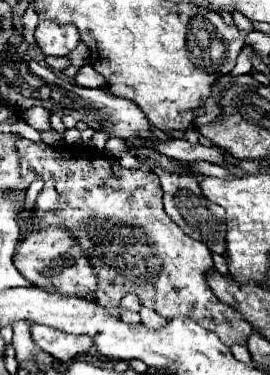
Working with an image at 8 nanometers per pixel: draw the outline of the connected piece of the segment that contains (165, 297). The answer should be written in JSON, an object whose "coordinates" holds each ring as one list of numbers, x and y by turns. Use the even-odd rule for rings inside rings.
{"coordinates":[[18,137,16,151,18,151,20,175,22,175,22,181,16,187,18,191,26,191,32,181,42,179,54,183,54,189,58,192,56,211,38,211,36,207,32,211,22,209,18,213,18,219,30,221,30,229,40,229,40,227,46,229,50,225,56,225,70,231,70,237,74,237,74,241,82,247,82,253,88,257,98,277,96,297,104,307,120,307,122,297,126,293,134,293,144,307,156,311,166,319,190,317,204,329,214,331,226,345,246,345,246,339,254,329,242,319,242,315,238,315,238,311,226,307,208,287,206,275,210,267,214,267,212,253,204,243,190,239,166,215,162,205,162,187,158,175,154,175,148,169,124,169,116,157,98,151,94,147,88,147,88,155,76,155,76,149,70,145,52,147,46,143,36,143],[126,227,132,227,128,235,126,235]]}

